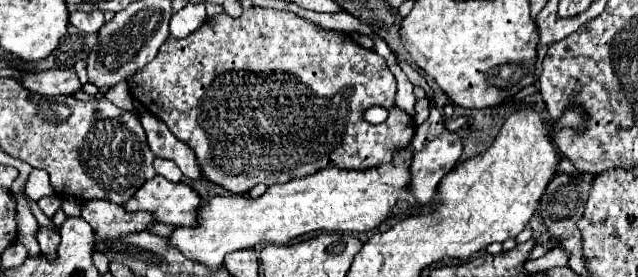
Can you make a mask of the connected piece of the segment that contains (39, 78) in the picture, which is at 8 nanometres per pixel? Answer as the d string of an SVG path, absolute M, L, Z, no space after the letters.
M51 69L41 73L29 73L21 79L31 91L41 95L75 95L81 91L81 81L75 71L69 69Z

